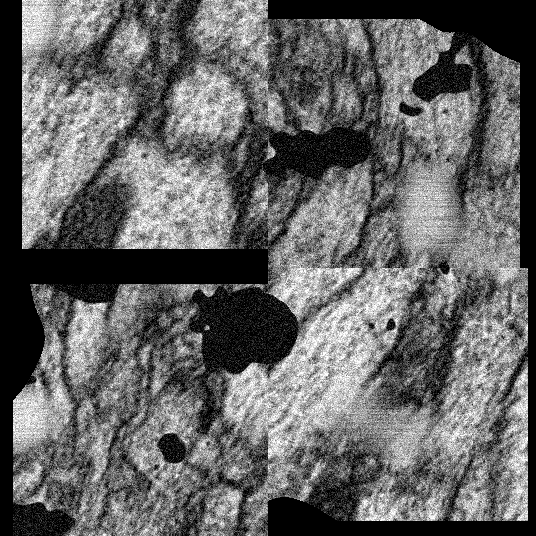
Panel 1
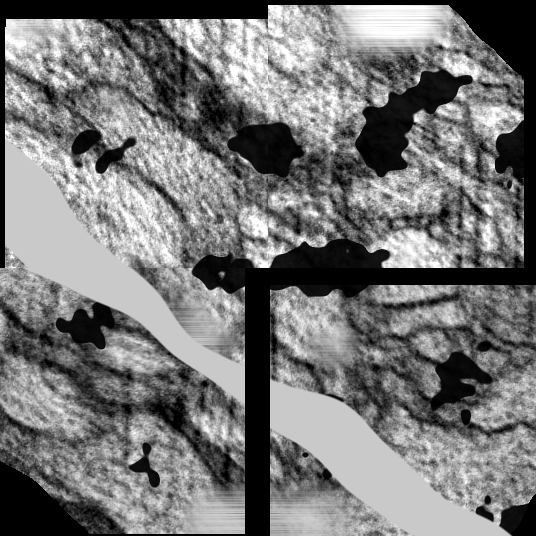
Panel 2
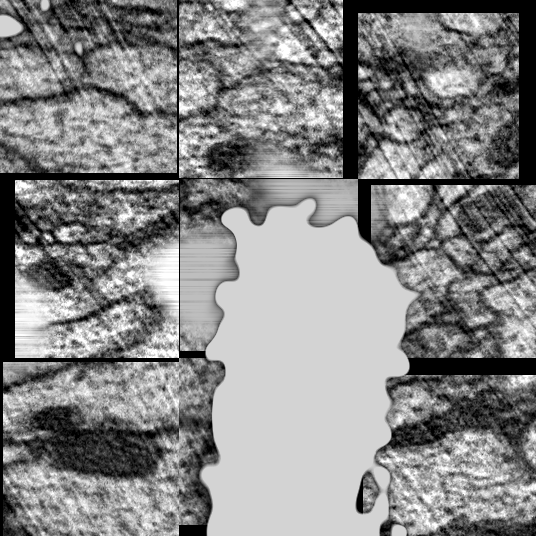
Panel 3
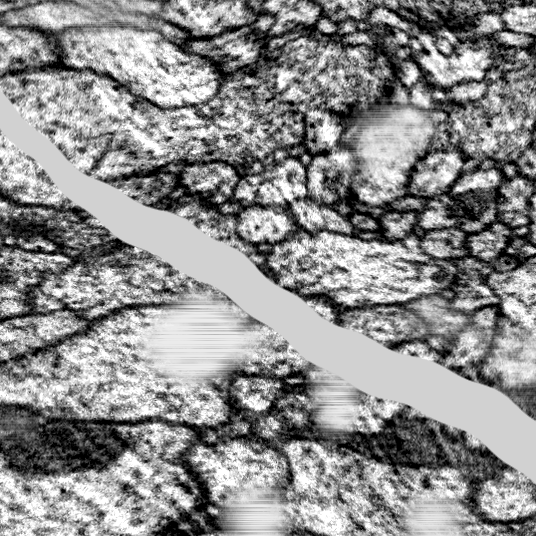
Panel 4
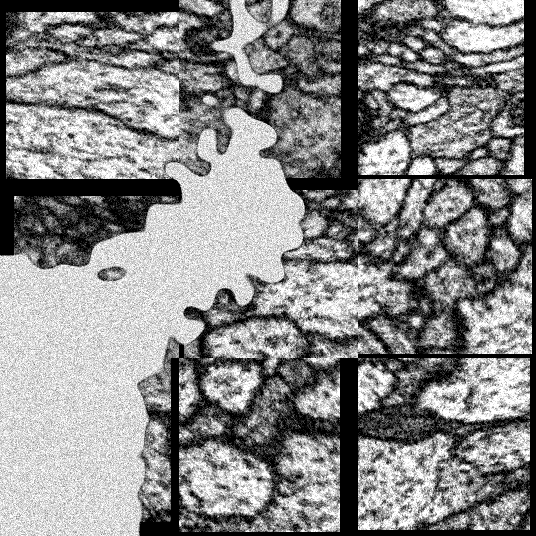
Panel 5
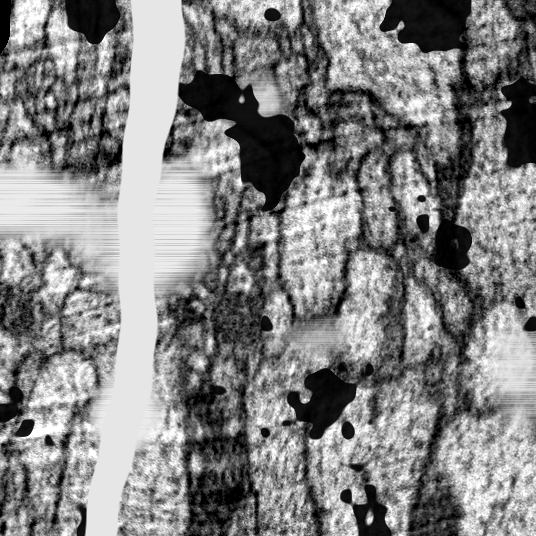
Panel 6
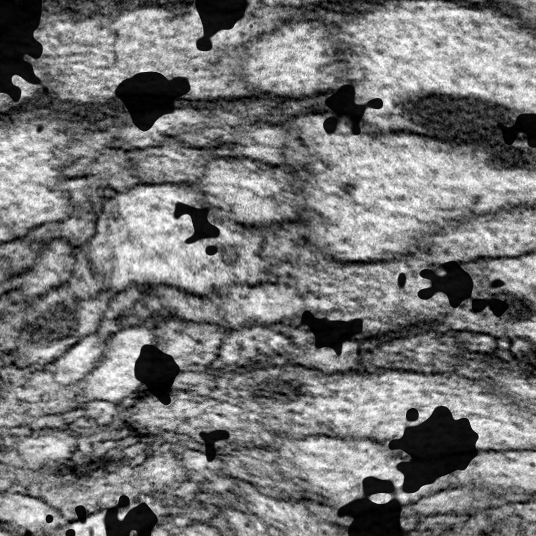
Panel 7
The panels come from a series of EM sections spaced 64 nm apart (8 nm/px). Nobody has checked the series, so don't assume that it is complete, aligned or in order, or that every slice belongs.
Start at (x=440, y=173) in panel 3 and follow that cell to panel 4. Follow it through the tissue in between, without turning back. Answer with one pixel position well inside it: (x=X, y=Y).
(x=435, y=174)

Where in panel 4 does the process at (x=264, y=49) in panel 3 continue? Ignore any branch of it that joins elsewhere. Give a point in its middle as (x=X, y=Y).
(x=236, y=50)

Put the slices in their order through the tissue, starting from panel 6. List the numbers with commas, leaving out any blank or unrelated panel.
6, 2, 5, 1, 4, 7, 3

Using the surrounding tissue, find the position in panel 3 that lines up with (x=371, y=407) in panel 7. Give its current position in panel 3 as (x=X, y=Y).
(x=149, y=146)

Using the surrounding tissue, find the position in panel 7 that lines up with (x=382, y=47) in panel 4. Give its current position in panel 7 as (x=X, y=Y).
(x=139, y=434)

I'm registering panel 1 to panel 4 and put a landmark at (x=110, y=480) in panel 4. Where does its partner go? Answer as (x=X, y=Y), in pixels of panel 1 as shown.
(x=154, y=201)

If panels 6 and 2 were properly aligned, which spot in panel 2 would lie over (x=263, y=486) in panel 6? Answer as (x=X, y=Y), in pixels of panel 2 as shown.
(x=153, y=125)

